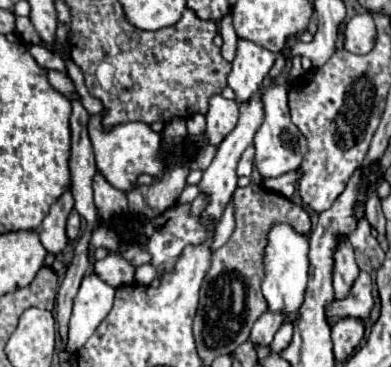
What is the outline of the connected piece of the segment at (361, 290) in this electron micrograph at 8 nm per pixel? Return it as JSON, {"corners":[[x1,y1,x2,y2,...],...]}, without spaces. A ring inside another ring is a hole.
{"corners":[[360,271,350,295,346,299,334,299,326,307,326,319,334,325,338,319,344,317,360,317,366,319,372,311,372,277,366,271]]}

